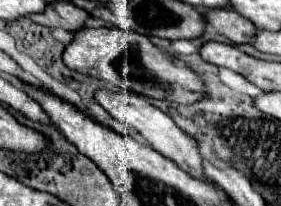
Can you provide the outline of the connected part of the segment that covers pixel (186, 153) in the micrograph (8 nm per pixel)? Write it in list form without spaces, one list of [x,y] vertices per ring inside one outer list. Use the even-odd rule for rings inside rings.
[[[98,91],[96,93],[96,101],[110,113],[114,115],[116,119],[120,119],[122,123],[134,127],[156,151],[160,151],[164,157],[176,161],[176,165],[186,171],[190,177],[194,179],[200,179],[208,185],[214,185],[214,181],[204,173],[204,159],[202,159],[202,153],[200,153],[200,145],[188,135],[184,133],[182,129],[178,129],[174,125],[174,121],[164,113],[160,111],[158,107],[150,105],[146,99],[140,99],[138,95],[124,95],[124,93],[112,93],[112,91]]]

